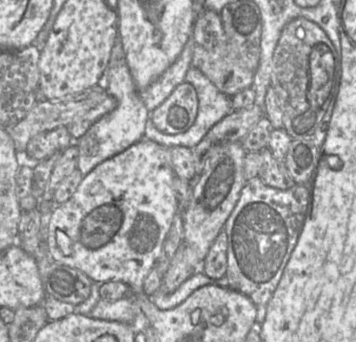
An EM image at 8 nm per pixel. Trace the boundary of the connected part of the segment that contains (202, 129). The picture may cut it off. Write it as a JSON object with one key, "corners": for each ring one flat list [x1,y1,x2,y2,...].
{"corners":[[191,66,184,81,193,85,198,98,198,111,192,126,183,133,164,134,149,118,144,138,166,147,194,148,216,123,232,111,231,97,222,93,199,69]]}

